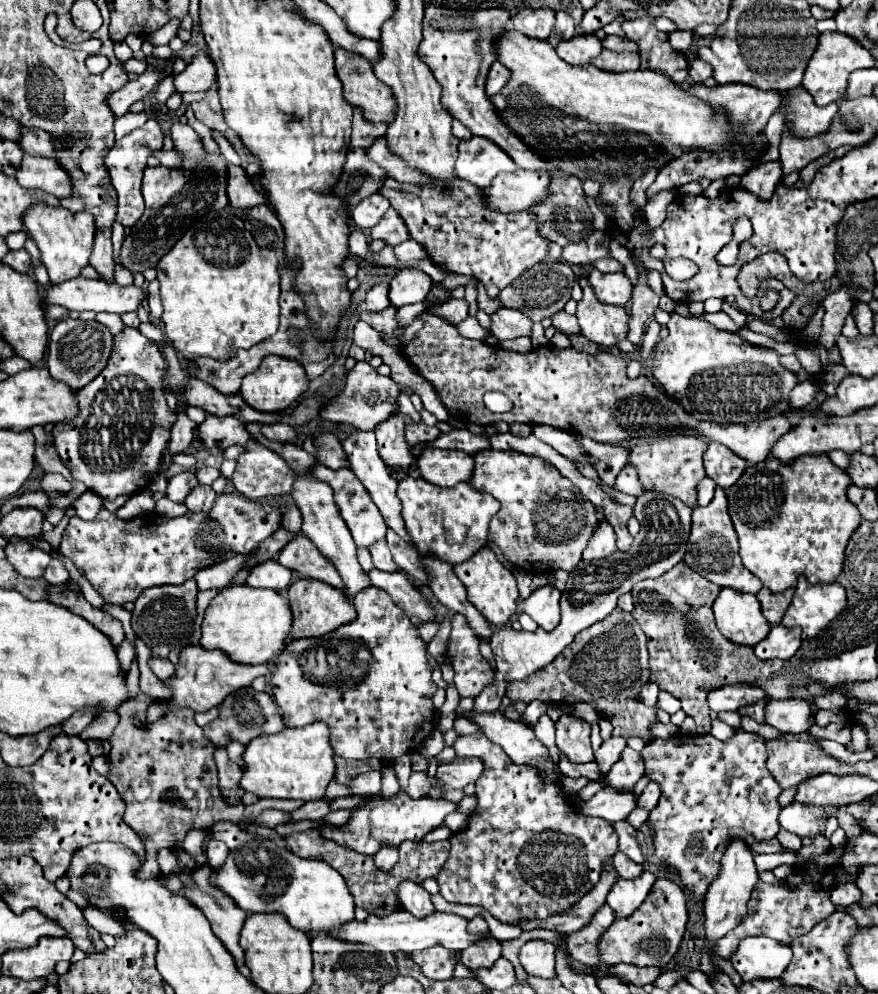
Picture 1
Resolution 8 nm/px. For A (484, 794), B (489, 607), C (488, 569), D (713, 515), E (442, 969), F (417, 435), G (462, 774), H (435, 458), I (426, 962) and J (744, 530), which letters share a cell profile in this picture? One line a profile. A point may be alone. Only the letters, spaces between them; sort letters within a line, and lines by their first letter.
A
B C
D
E I
F
G
H
J

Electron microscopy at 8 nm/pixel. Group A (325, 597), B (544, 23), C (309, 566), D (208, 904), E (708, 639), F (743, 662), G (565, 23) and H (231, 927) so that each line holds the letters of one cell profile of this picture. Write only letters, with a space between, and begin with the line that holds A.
A
B
C
D H
E F
G

